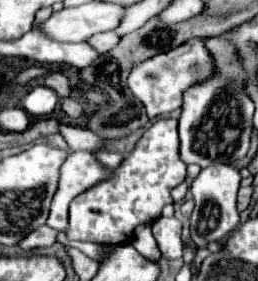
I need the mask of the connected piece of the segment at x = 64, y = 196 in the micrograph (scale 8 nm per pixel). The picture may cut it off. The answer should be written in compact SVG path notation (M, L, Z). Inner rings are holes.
M87 151L69 153L69 157L59 169L59 185L51 201L51 213L49 213L47 225L57 231L65 231L67 209L71 199L83 193L89 185L93 187L95 183L107 177L109 177L109 169L101 167L91 153Z

